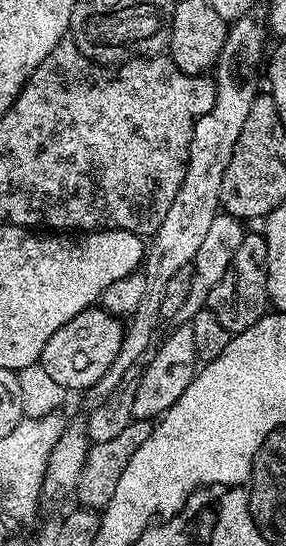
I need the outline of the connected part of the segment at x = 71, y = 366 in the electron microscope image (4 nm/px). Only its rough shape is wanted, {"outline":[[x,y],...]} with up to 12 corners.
{"outline":[[100,306],[50,335],[38,363],[58,386],[91,390],[125,325]]}

